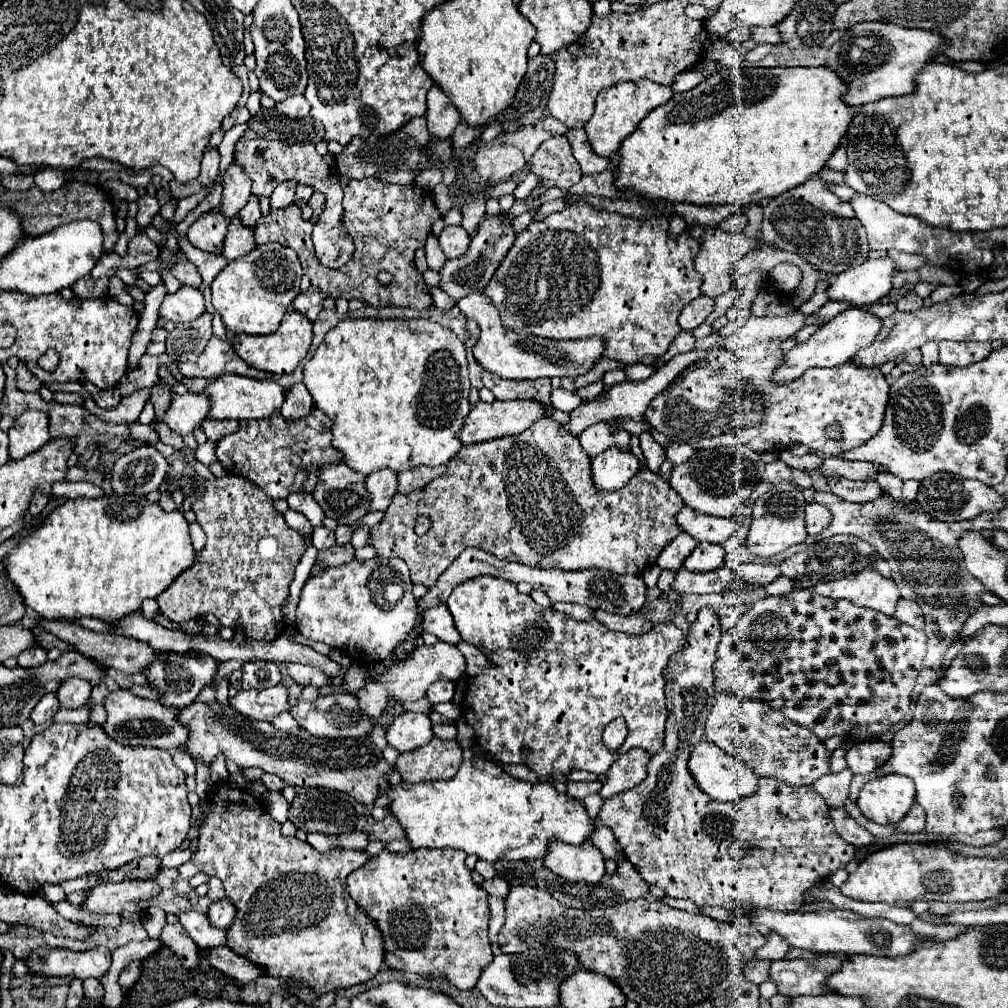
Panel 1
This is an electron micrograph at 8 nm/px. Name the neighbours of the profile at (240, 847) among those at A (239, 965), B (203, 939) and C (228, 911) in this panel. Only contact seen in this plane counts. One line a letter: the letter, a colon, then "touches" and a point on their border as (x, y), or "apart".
A: touches (247, 957)
B: touches (227, 936)
C: touches (236, 909)

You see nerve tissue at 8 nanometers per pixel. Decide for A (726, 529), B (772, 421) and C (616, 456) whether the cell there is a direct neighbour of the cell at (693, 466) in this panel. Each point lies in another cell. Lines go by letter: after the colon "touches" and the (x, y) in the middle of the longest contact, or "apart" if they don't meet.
A: touches (706, 513)
B: touches (730, 446)
C: apart

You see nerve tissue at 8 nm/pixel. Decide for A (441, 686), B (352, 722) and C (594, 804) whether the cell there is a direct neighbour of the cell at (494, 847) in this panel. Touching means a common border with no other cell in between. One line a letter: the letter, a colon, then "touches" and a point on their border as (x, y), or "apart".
A: apart
B: apart
C: touches (587, 810)

